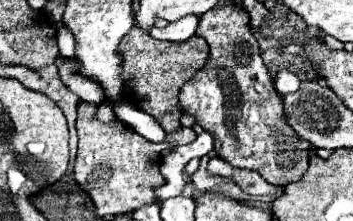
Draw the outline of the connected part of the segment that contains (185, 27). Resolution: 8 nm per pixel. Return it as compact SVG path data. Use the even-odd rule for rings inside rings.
M186 16L178 22L168 24L166 28L150 28L150 36L158 38L158 40L168 40L168 42L184 42L190 36L194 36L198 26L198 18L196 16Z

